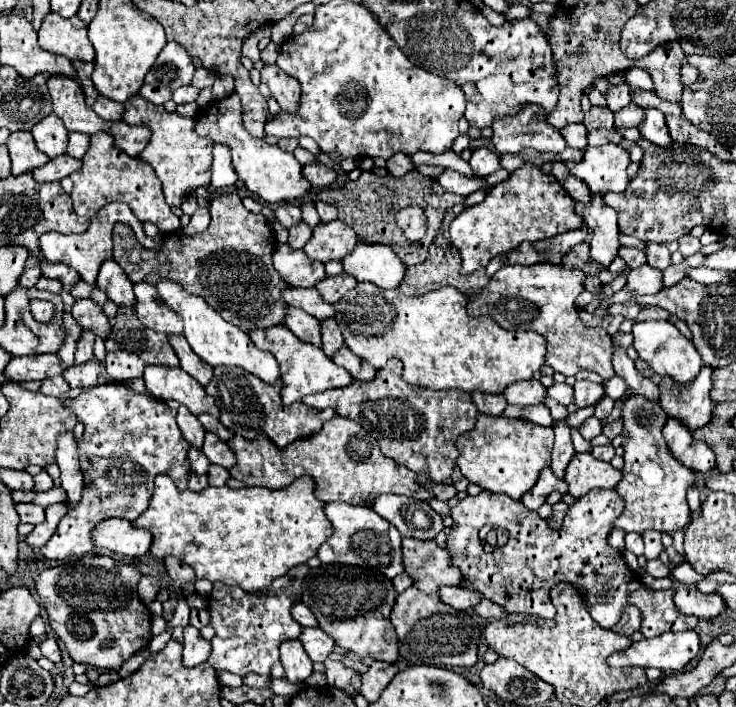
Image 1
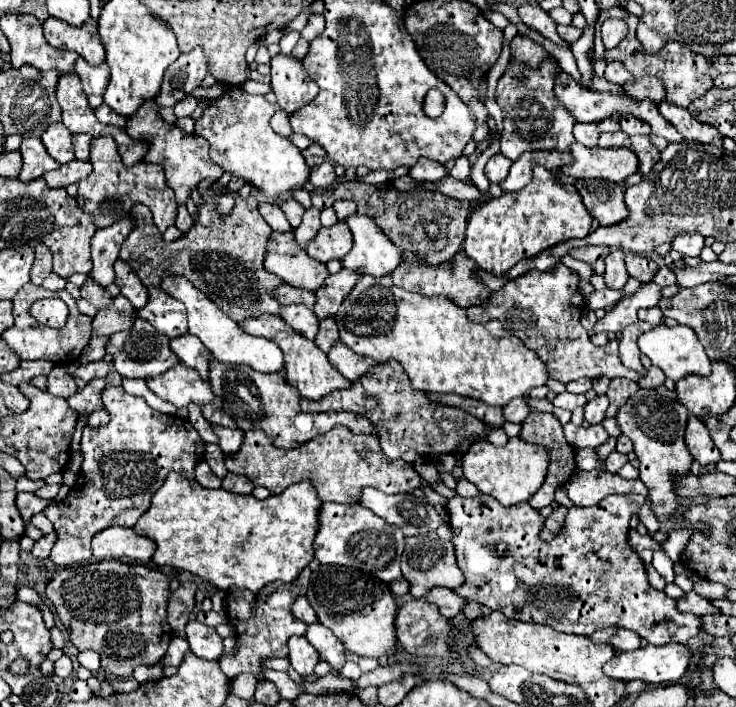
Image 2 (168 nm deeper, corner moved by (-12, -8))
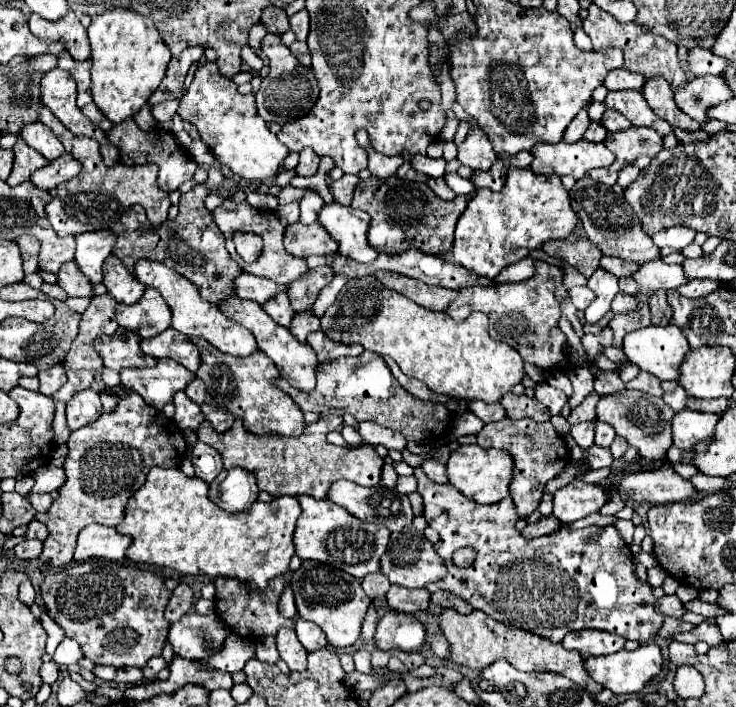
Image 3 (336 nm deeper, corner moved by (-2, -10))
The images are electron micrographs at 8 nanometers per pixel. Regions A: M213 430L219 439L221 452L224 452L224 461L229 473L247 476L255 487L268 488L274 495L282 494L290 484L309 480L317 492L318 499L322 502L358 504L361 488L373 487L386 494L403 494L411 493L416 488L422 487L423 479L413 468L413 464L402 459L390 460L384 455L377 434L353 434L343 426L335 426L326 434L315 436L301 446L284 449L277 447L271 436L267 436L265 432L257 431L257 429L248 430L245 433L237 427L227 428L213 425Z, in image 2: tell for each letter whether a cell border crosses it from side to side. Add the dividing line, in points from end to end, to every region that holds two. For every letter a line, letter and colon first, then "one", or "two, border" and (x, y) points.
A: two, border (244, 432), (238, 450), (233, 454), (224, 455)

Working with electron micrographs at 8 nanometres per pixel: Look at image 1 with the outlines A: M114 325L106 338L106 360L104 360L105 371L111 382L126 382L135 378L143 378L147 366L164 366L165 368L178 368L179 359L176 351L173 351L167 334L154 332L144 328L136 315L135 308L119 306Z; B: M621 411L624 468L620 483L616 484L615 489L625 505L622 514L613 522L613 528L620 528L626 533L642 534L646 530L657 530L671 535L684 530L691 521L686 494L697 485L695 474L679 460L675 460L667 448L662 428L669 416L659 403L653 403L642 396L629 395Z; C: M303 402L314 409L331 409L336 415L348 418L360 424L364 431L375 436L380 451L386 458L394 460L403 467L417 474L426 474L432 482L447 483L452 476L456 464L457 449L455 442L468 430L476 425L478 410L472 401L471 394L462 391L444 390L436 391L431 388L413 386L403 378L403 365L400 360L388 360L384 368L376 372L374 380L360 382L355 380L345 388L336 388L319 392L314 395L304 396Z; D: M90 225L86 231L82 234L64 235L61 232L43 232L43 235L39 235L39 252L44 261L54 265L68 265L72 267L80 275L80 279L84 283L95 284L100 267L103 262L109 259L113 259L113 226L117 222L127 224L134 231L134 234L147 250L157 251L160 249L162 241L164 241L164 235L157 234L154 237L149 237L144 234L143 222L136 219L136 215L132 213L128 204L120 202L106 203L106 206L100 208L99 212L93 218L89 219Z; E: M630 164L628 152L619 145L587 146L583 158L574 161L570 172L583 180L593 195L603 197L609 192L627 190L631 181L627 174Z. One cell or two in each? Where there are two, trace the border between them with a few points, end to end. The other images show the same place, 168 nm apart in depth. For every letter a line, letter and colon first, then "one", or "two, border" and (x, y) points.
A: one
B: one
C: one
D: one
E: one

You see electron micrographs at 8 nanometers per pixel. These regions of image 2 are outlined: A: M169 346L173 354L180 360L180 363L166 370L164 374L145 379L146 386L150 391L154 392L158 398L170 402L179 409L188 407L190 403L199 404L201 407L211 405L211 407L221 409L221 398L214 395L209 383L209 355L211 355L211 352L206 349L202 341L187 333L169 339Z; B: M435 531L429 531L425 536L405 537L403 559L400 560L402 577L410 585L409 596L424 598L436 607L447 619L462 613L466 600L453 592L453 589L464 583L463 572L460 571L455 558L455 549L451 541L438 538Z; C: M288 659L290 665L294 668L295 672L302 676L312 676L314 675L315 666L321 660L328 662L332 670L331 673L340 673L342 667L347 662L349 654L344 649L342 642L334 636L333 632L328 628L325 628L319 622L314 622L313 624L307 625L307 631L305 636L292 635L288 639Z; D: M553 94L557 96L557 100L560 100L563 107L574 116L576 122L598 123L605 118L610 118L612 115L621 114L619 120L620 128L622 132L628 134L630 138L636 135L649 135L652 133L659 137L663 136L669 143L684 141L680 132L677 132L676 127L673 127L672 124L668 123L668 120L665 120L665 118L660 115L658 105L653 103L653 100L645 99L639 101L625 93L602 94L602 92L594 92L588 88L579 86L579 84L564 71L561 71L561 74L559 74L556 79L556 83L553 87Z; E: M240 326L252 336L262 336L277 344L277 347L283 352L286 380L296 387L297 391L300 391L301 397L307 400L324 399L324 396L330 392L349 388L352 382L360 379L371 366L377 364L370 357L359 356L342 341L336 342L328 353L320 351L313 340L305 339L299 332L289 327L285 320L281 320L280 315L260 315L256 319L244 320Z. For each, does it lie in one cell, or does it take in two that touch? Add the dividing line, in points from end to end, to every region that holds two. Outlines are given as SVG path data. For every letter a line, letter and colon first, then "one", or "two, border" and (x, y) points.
A: two, border (180, 363), (188, 365), (203, 379), (208, 380)
B: two, border (452, 589), (445, 586), (434, 586), (423, 597)
C: two, border (305, 635), (305, 638), (313, 646), (321, 659)
D: two, border (621, 115), (631, 114), (643, 119), (648, 124), (651, 132)
E: two, border (327, 353), (327, 359), (350, 383)

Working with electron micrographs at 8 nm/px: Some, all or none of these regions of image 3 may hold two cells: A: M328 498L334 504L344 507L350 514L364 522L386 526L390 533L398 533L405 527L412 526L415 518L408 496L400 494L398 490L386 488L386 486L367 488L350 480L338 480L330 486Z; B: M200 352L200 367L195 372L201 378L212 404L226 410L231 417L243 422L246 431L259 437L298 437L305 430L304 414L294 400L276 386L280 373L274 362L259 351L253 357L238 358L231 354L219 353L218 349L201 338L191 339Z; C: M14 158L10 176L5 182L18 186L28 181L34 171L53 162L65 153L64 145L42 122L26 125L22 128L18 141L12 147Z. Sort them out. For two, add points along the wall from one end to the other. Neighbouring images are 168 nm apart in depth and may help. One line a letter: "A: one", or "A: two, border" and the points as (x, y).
A: one
B: one
C: two, border (20, 135), (31, 147), (39, 151), (49, 161)

